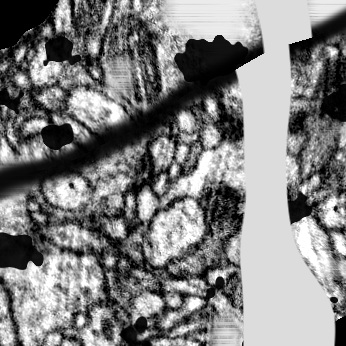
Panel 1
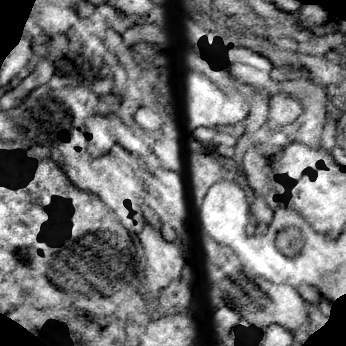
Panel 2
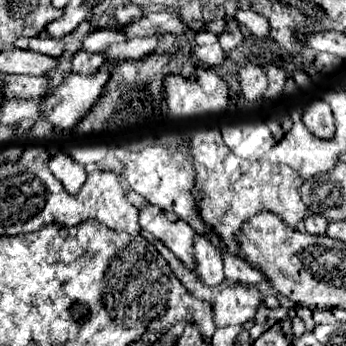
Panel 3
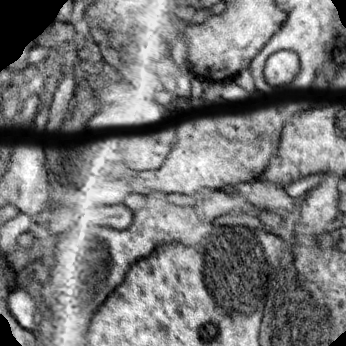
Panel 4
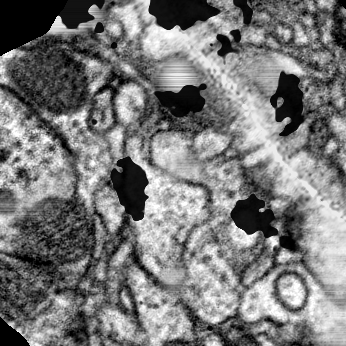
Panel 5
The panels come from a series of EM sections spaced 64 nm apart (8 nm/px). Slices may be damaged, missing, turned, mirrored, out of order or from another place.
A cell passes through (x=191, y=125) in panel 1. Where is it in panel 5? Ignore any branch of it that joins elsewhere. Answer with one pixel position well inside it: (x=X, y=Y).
(x=129, y=100)

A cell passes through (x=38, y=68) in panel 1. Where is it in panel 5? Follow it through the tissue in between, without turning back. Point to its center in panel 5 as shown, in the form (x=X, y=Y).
(x=121, y=328)

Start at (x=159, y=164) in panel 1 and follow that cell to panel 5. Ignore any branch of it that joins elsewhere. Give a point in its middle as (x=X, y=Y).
(x=209, y=143)

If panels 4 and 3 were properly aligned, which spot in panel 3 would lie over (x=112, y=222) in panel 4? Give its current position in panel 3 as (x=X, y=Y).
(x=65, y=180)

